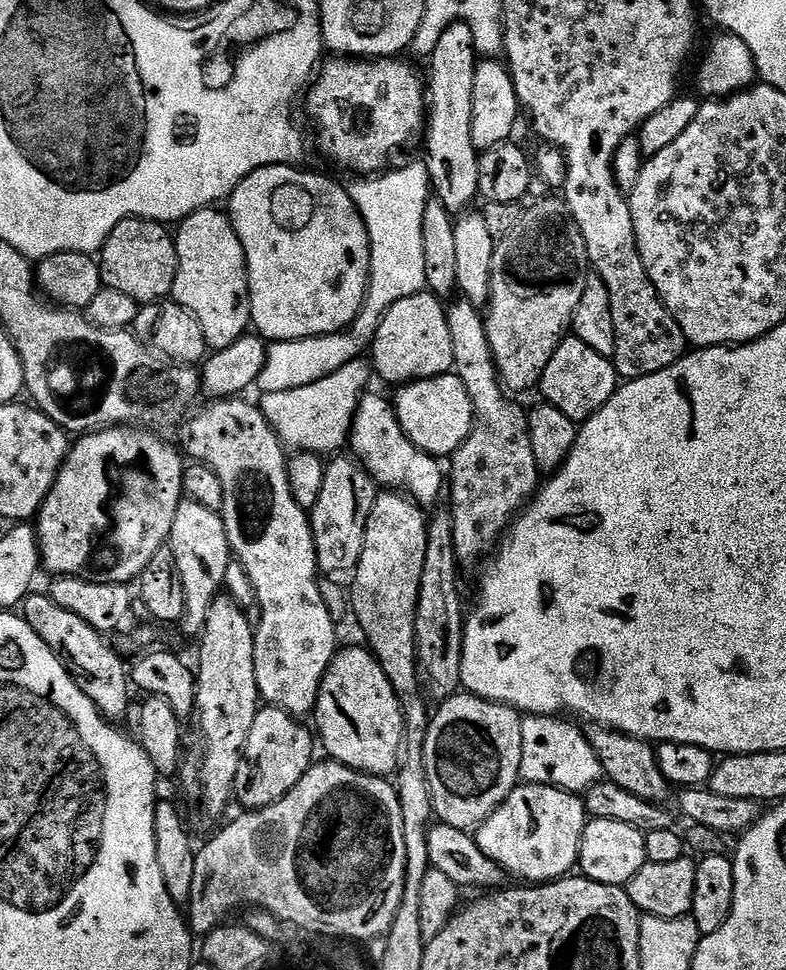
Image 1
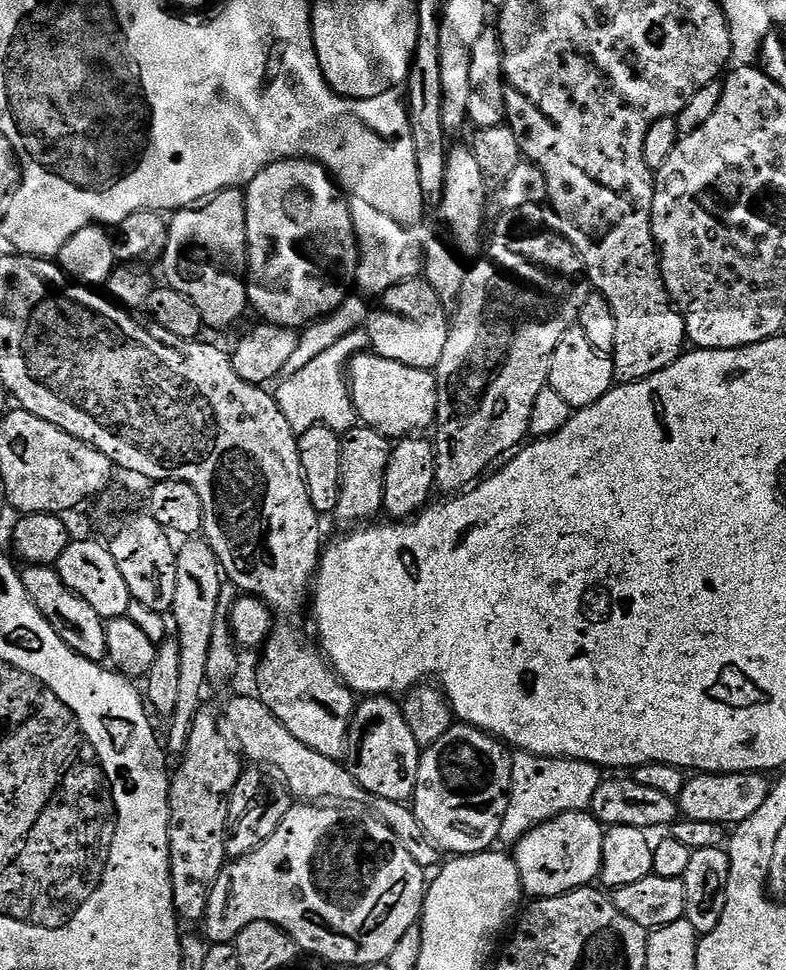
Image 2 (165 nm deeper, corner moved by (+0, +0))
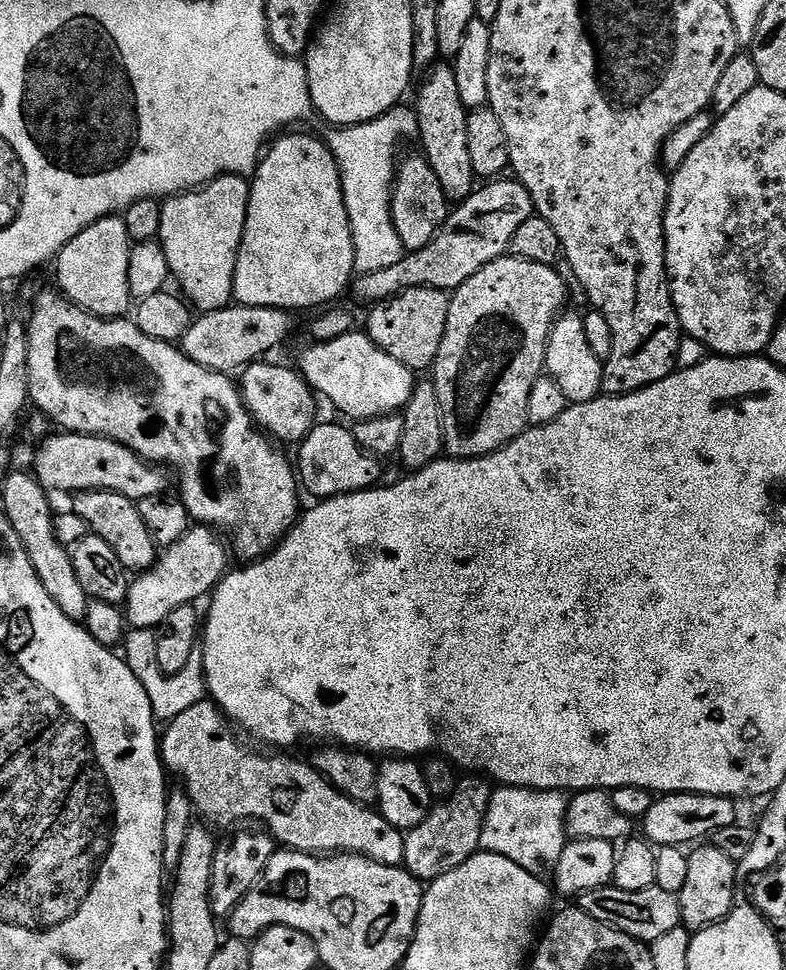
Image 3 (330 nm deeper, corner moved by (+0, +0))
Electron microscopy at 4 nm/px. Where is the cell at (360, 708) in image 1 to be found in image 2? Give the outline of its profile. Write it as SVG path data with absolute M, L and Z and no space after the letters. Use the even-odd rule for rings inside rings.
M391 695L361 699L352 715L348 731L346 767L350 775L364 787L369 797L401 802L411 801L418 782L418 766L422 749L414 742L410 726L406 726L403 707Z

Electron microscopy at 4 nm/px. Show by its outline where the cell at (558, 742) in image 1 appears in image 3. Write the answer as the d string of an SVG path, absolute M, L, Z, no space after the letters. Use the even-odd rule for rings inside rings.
M500 786L495 789L490 798L490 806L486 810L486 822L482 826L481 849L492 856L501 856L509 860L513 869L529 872L543 877L544 872L551 873L556 867L556 860L562 854L564 847L570 843L566 830L566 810L569 797L559 790L538 790L537 788L509 788Z

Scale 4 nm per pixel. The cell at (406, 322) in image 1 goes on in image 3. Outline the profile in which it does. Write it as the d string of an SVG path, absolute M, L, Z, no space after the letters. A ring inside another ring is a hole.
M405 288L400 295L383 300L369 311L372 313L368 316L366 334L382 352L398 358L406 367L431 369L438 346L442 346L442 334L446 334L449 299L449 293L438 288Z

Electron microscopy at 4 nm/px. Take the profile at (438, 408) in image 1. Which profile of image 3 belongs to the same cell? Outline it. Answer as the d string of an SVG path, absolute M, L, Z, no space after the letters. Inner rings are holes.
M360 330L342 338L312 342L300 356L298 371L323 399L325 396L342 415L353 416L356 422L404 409L417 381L413 369L398 362L398 358L390 358Z

